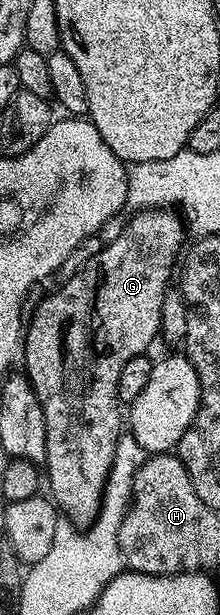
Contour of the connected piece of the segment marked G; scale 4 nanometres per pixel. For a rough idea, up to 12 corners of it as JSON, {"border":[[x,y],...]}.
{"border":[[144,207],[32,313],[46,489],[100,515],[118,375],[160,333],[186,225]]}

